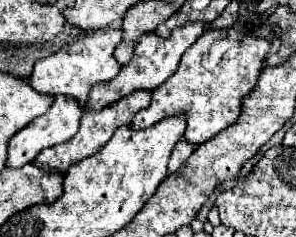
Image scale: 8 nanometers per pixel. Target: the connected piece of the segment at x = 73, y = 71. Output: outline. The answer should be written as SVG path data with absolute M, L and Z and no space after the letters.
M106 28L106 30L90 30L82 32L74 42L62 46L56 54L42 58L34 64L34 72L30 76L30 84L34 90L42 94L66 94L74 96L82 106L88 102L90 88L100 80L114 78L122 64L114 58L114 48L122 40L120 28Z

